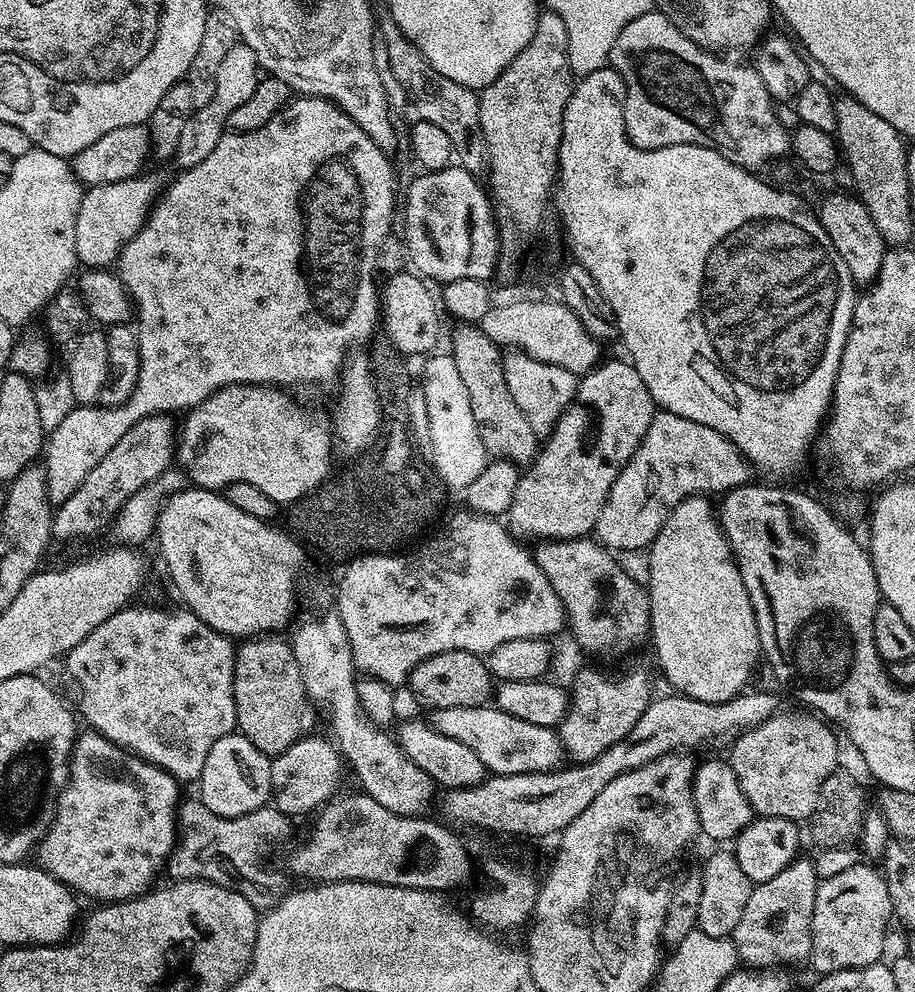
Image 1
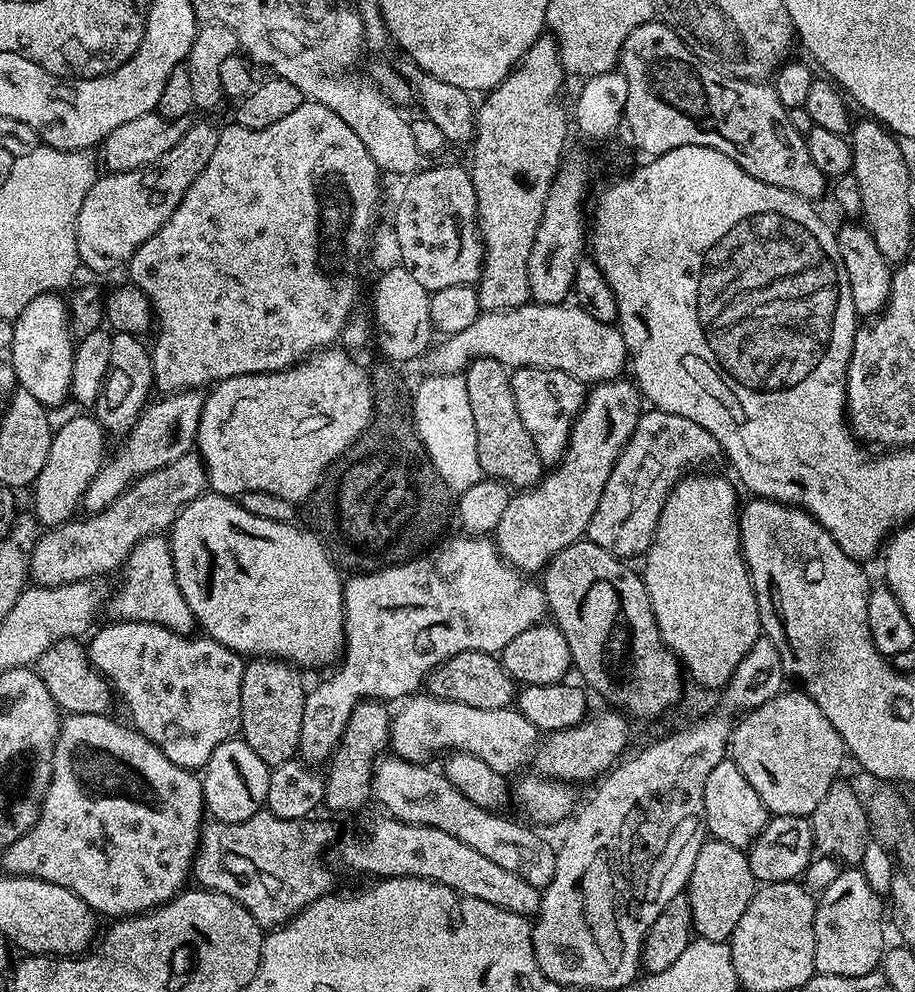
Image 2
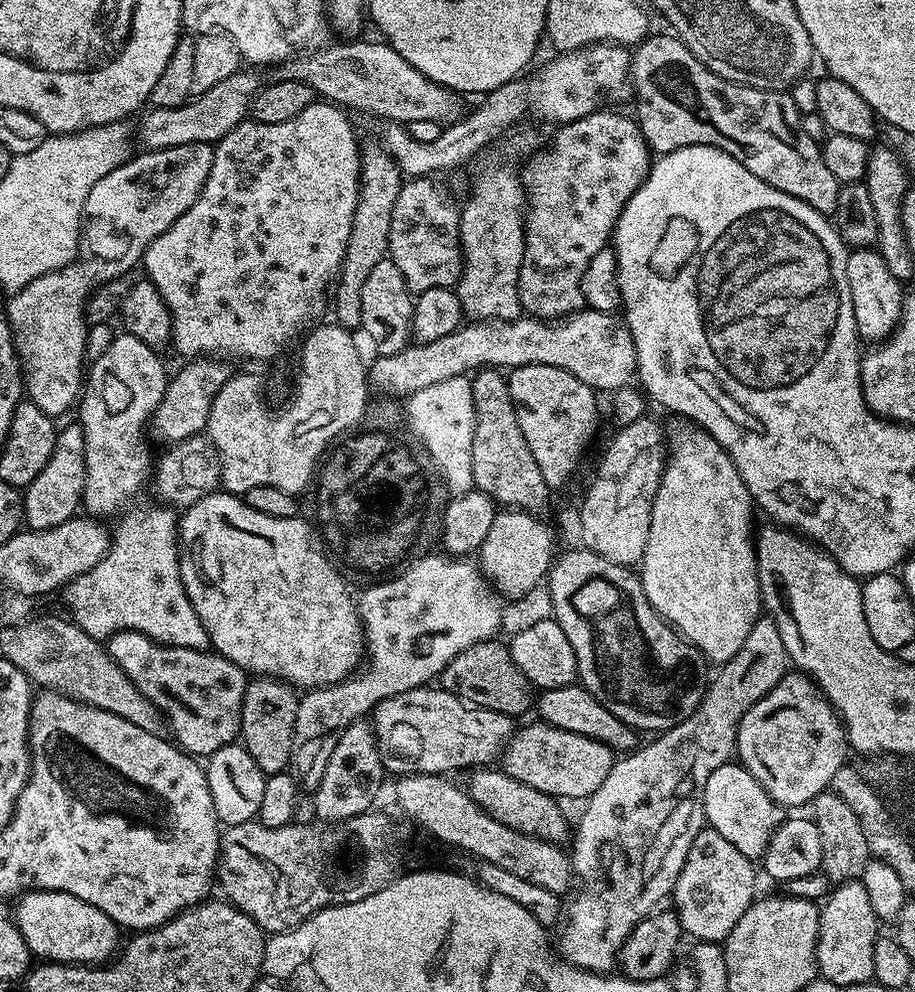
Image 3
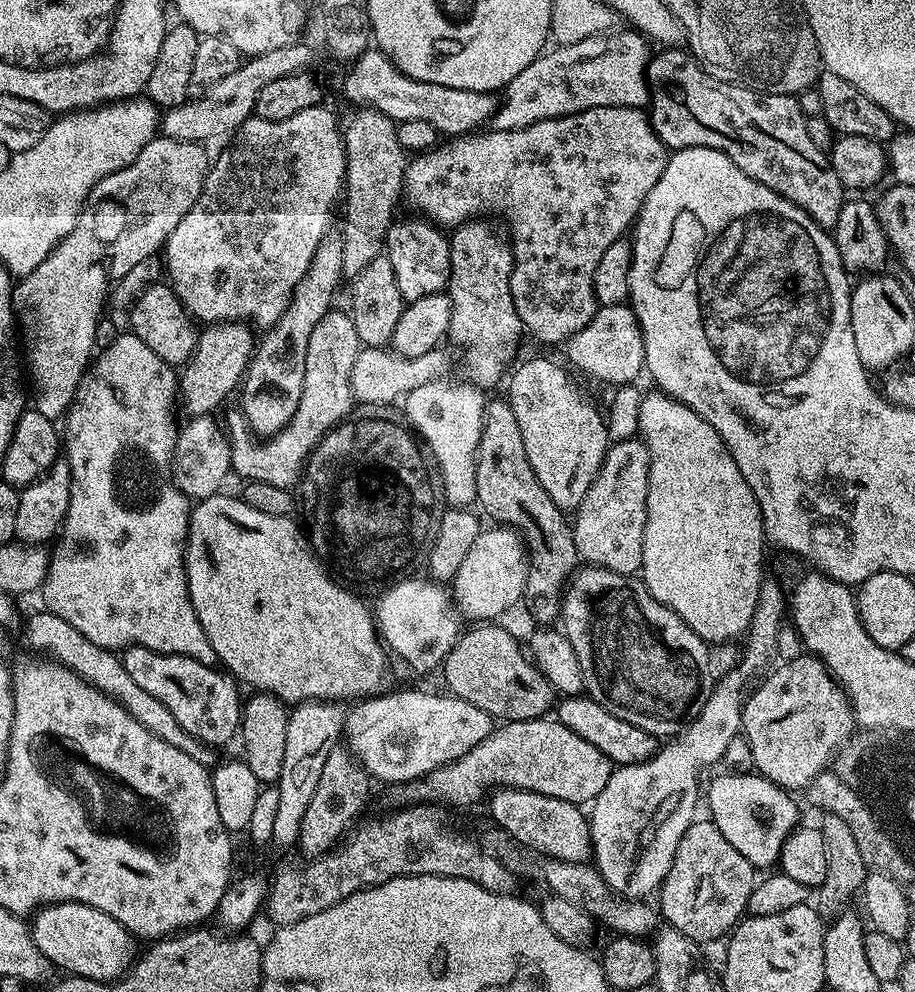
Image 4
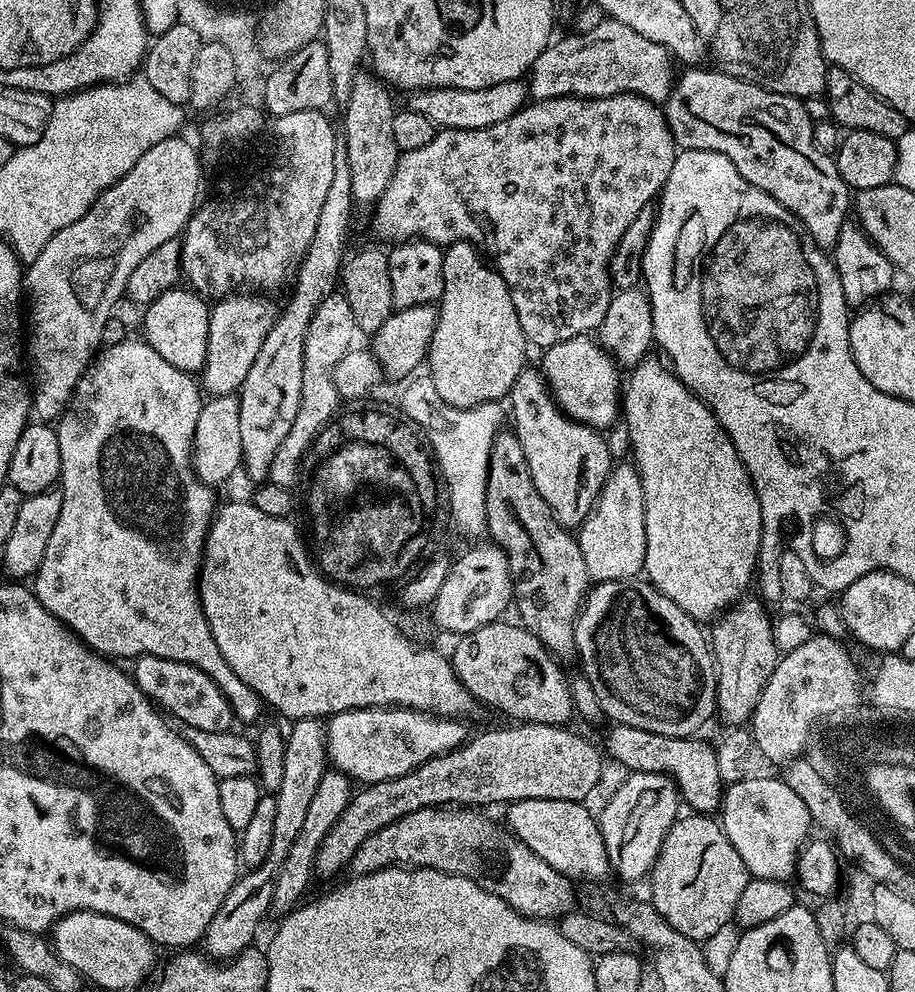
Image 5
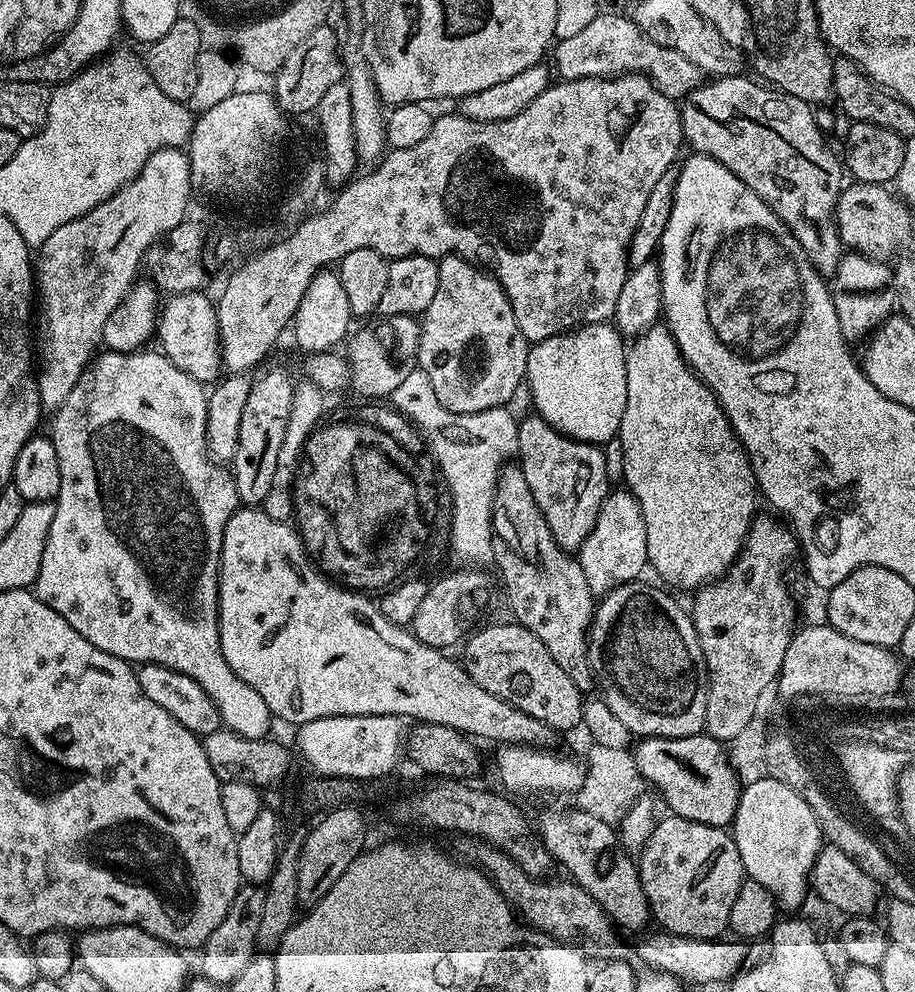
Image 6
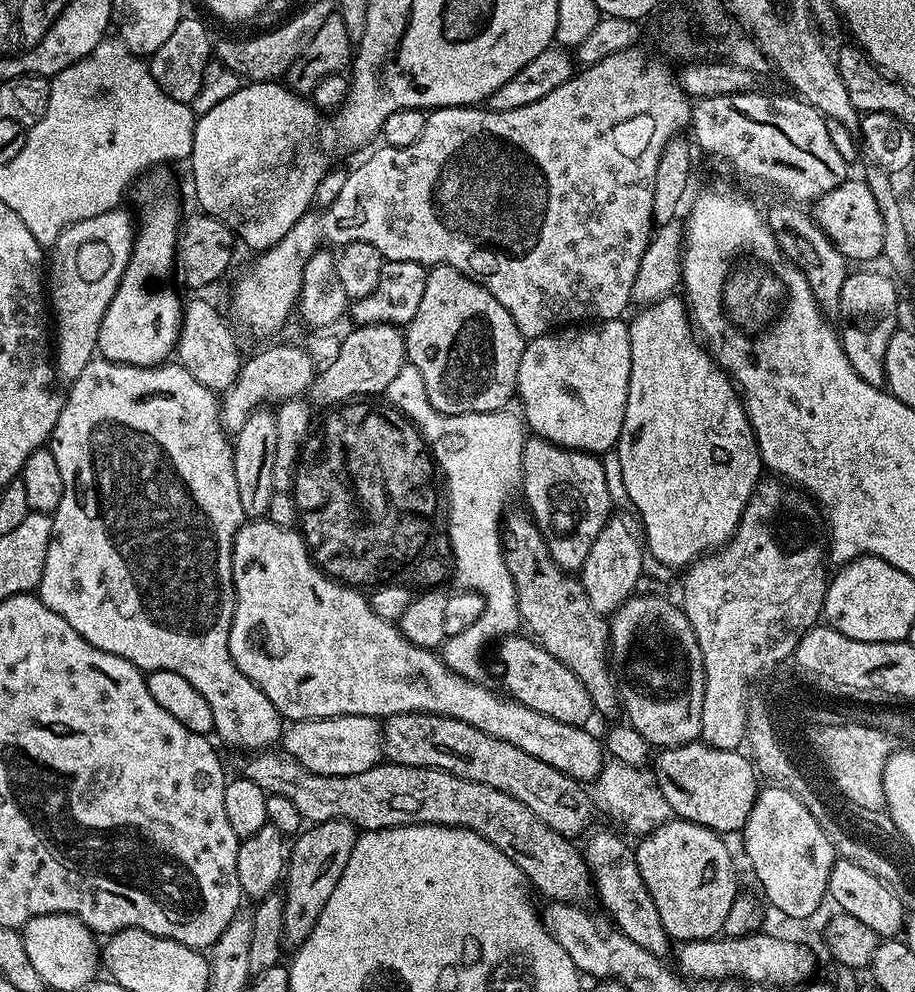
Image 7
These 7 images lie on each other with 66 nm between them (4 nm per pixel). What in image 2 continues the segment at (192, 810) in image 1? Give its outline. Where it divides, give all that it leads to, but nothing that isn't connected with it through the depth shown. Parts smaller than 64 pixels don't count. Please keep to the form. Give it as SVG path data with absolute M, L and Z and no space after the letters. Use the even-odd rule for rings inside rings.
M262 810L237 824L205 823L200 833L200 846L192 862L191 875L199 887L226 894L246 906L246 910L250 910L261 928L275 930L326 894L324 848L337 843L336 828L328 820L316 819L287 820L278 818L273 812Z

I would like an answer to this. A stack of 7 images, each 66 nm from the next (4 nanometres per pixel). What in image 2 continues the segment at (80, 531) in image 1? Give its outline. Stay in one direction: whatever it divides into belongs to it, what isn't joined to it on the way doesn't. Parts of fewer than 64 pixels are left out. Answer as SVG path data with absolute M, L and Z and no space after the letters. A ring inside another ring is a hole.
M185 390L156 398L160 400L153 399L123 437L124 445L117 450L116 457L113 460L111 457L101 464L100 473L92 479L84 495L83 511L93 514L106 510L137 480L154 470L165 468L167 464L174 462L174 458L182 458L186 453L193 451L198 422L204 409L204 398L203 391Z

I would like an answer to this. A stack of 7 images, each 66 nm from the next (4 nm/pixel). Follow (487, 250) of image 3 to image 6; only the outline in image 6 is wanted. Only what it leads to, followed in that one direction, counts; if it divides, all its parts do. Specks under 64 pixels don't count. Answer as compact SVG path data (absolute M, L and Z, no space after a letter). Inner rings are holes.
M455 254L439 257L438 263L438 294L434 294L434 299L420 320L420 341L416 355L419 371L430 378L430 386L434 386L434 398L438 398L446 410L481 412L503 408L525 383L530 341L522 334L518 318L514 318L514 310L495 276Z

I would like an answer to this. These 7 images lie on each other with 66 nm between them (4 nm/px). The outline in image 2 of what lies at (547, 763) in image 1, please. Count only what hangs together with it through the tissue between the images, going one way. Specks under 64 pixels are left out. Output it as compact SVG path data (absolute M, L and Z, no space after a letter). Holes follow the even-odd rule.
M416 694L397 708L392 716L390 748L402 760L428 762L435 752L465 752L482 758L493 770L511 774L527 765L538 747L536 728L515 707L478 710L478 706L466 706L466 702Z

